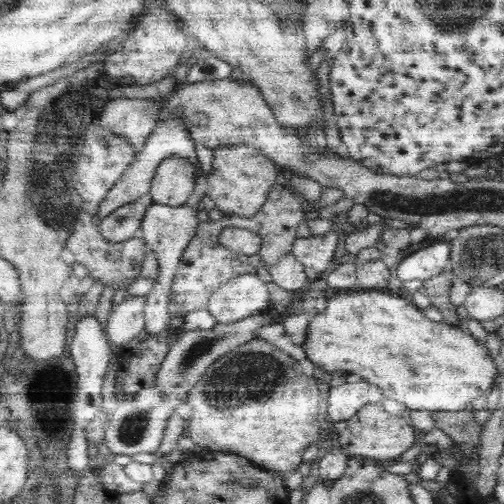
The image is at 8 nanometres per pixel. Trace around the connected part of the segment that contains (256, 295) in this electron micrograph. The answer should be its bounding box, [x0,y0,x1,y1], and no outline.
[206,273,271,324]

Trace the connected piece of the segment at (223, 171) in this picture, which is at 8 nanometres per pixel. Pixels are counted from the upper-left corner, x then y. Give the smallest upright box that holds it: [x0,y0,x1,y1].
[206,144,276,217]

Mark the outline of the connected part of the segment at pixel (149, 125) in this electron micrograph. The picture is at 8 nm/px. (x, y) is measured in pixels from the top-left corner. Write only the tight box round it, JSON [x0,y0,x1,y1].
[92,92,172,153]

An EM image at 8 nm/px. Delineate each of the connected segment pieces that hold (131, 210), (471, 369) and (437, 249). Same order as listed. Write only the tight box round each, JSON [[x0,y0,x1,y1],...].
[[99,201,147,242],[302,289,499,411],[398,242,451,282]]

